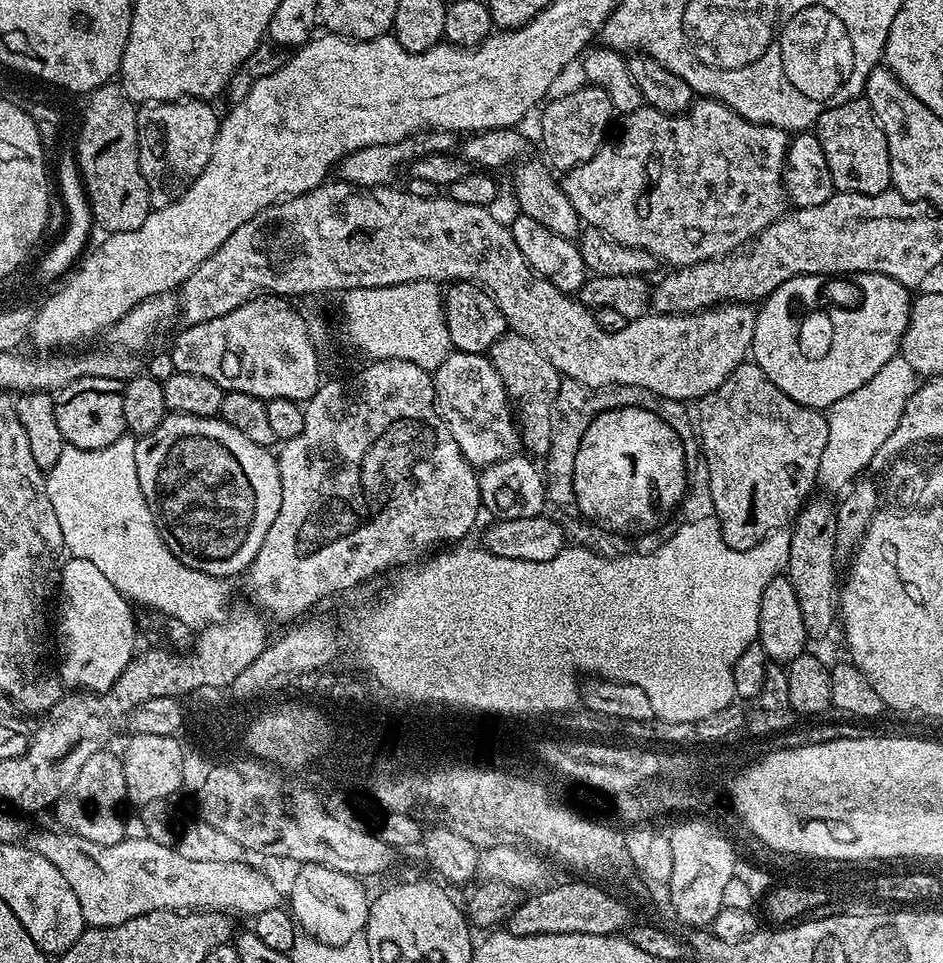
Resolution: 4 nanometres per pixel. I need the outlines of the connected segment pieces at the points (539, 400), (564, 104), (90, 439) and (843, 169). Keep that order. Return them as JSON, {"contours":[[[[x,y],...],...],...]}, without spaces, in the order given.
{"contours":[[[[514,331],[499,336],[488,348],[486,355],[492,361],[494,370],[498,372],[498,378],[504,383],[509,401],[514,405],[514,416],[518,421],[523,451],[533,457],[547,457],[550,446],[554,443],[552,407],[558,398],[558,386],[562,379],[560,372],[550,366],[546,358],[542,358],[534,342],[522,338]]],[[[588,82],[583,86],[585,88],[576,88],[573,92],[566,93],[561,100],[549,99],[543,105],[545,108],[540,116],[540,136],[544,139],[545,150],[548,151],[547,163],[553,169],[567,170],[591,158],[604,143],[604,131],[607,130],[612,116],[614,117],[610,94],[606,94],[606,90],[596,84]]],[[[82,378],[78,382],[72,382],[70,386],[59,389],[55,393],[56,418],[58,420],[58,430],[62,430],[62,438],[65,445],[82,450],[102,450],[114,442],[118,442],[120,436],[125,435],[126,414],[122,414],[122,384],[119,380],[110,378]]],[[[867,99],[848,100],[833,108],[827,108],[814,125],[818,142],[822,142],[822,154],[826,154],[826,166],[830,166],[833,189],[857,192],[873,196],[892,188],[890,154],[886,146],[886,134],[876,121],[876,115]]]]}

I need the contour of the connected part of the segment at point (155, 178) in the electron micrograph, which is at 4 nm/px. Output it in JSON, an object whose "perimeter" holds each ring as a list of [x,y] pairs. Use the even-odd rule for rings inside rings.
{"perimeter":[[[162,102],[147,108],[150,109],[145,113],[143,111],[137,119],[140,144],[139,166],[148,186],[152,208],[165,208],[180,199],[181,194],[200,176],[206,162],[210,160],[220,118],[215,114],[215,107],[208,102],[204,102],[204,112],[188,112],[188,107],[183,102],[176,102],[176,112],[172,112],[172,102]]]}

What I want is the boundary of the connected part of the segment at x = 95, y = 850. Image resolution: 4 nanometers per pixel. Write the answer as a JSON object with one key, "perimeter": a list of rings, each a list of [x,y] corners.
{"perimeter":[[[29,831],[26,843],[30,850],[42,854],[46,862],[54,862],[54,866],[58,866],[62,878],[66,878],[70,885],[70,890],[74,890],[78,906],[82,906],[85,925],[93,928],[118,926],[122,922],[130,922],[130,918],[145,916],[151,911],[207,910],[217,914],[241,912],[245,918],[251,918],[262,914],[262,910],[270,910],[281,903],[275,882],[270,877],[263,876],[258,869],[244,864],[245,862],[194,862],[194,858],[182,858],[175,847],[147,838],[126,838],[114,846],[98,846],[94,842],[86,842],[86,838],[78,838],[73,832],[55,831]]]}

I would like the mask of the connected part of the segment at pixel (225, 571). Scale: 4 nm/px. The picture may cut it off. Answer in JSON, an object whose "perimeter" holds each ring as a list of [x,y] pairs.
{"perimeter":[[[169,414],[165,416],[164,421],[150,435],[137,439],[134,462],[138,470],[138,486],[142,486],[142,494],[150,506],[150,514],[158,526],[162,542],[166,542],[166,546],[174,554],[174,558],[178,558],[178,562],[182,562],[199,572],[205,572],[207,576],[217,578],[229,578],[228,576],[236,576],[239,572],[241,575],[249,568],[266,538],[266,530],[270,530],[274,518],[278,518],[278,506],[282,502],[280,466],[277,457],[269,449],[250,442],[250,438],[245,438],[240,431],[234,430],[234,426],[230,426],[225,420],[211,416],[177,416]]]}

